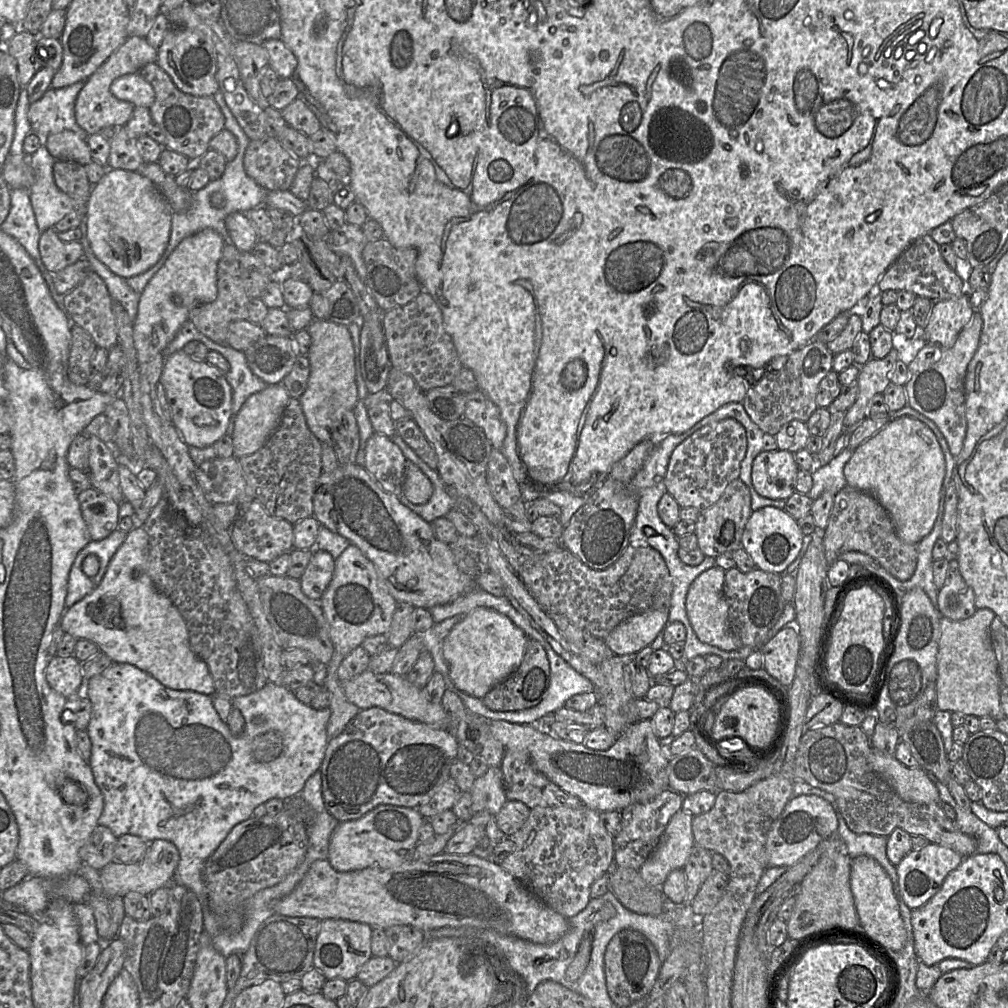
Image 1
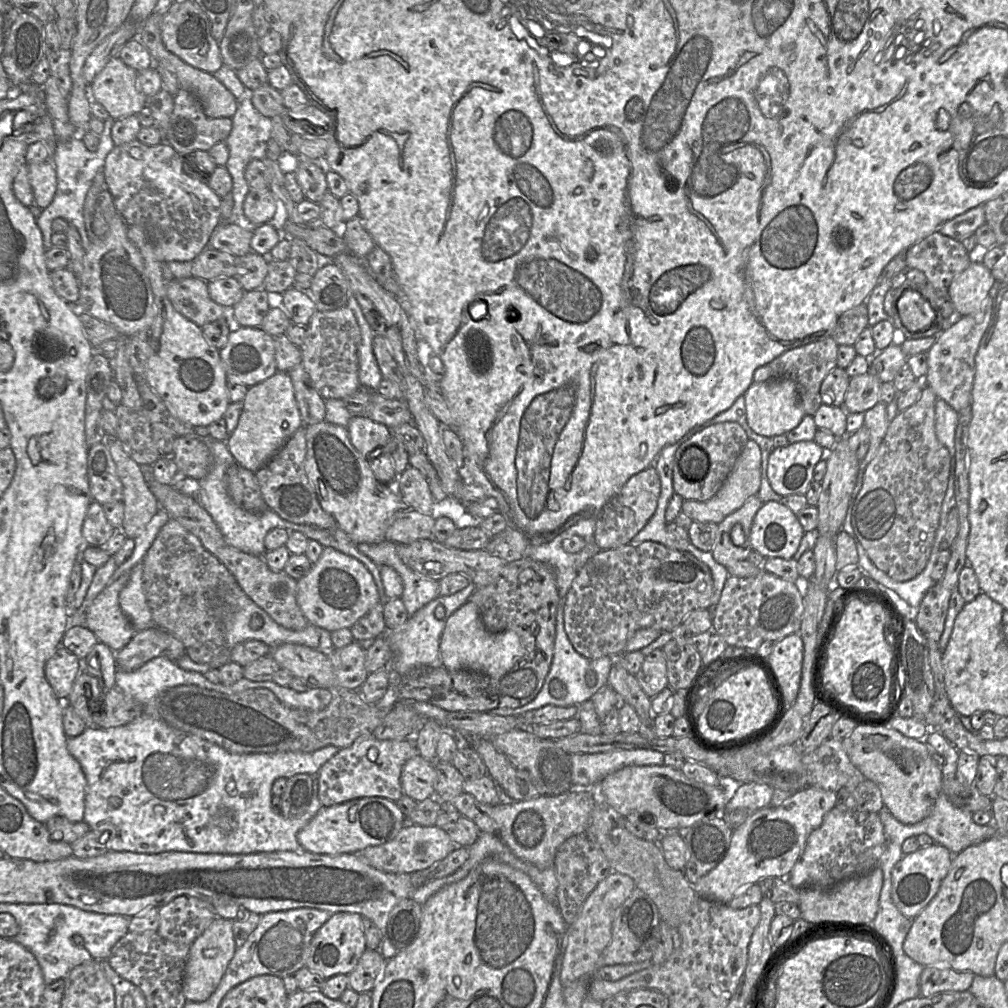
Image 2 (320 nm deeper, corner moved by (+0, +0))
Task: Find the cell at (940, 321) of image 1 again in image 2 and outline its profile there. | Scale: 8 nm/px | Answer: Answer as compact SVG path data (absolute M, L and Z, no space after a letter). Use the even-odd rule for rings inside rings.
M970 262L968 267L952 280L947 290L957 314L965 316L978 311L989 297L994 299L995 304L999 284L996 283L991 271L982 262Z

